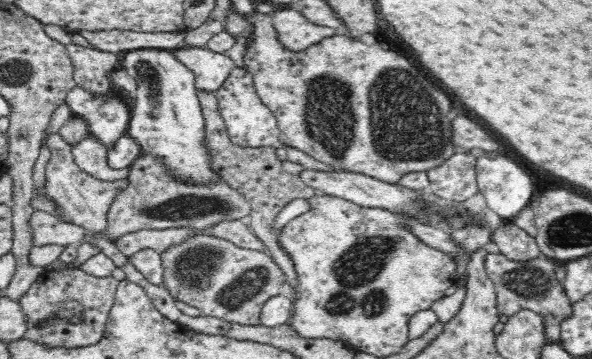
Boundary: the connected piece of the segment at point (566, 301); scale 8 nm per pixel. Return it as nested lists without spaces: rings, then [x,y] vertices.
[[[488,253],[485,268],[488,277],[496,289],[496,306],[500,314],[510,316],[518,314],[520,310],[531,310],[541,317],[552,316],[560,324],[574,316],[572,299],[565,293],[560,280],[554,277],[554,264],[552,257],[538,253],[532,260],[509,260],[502,253]]]

